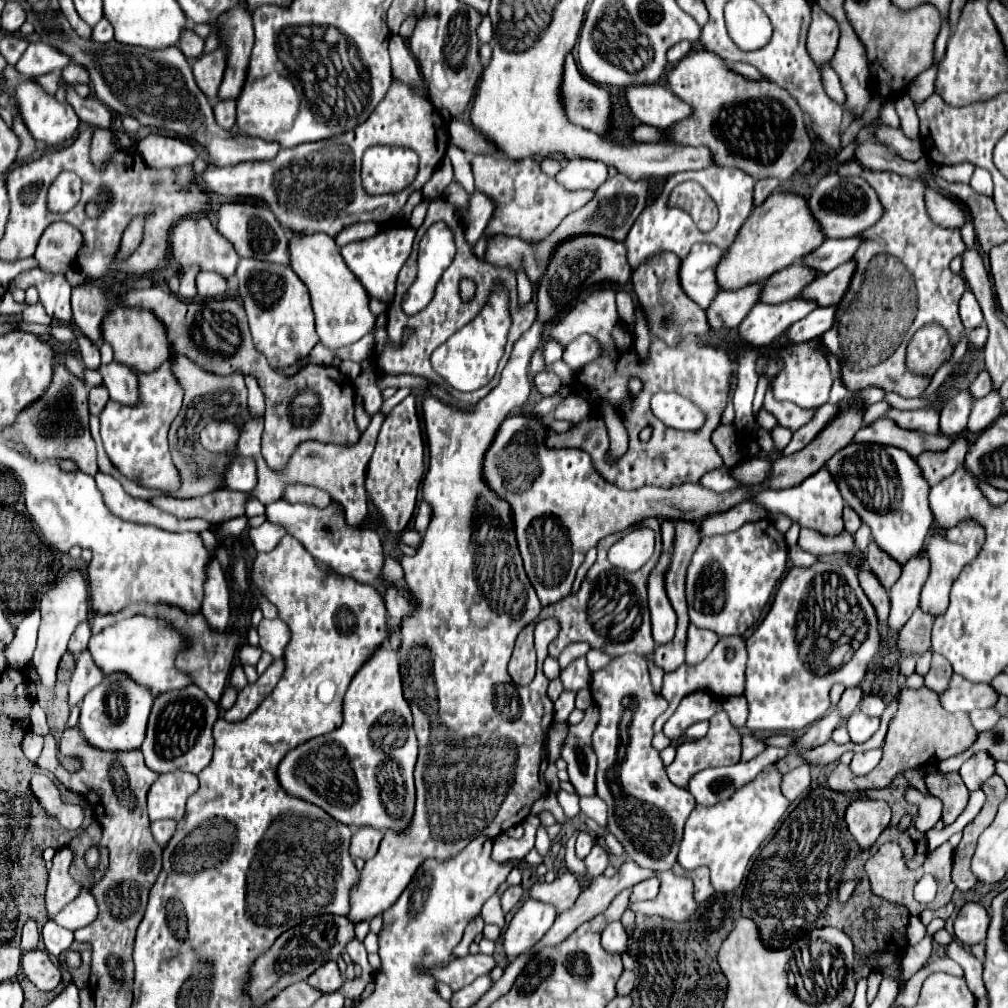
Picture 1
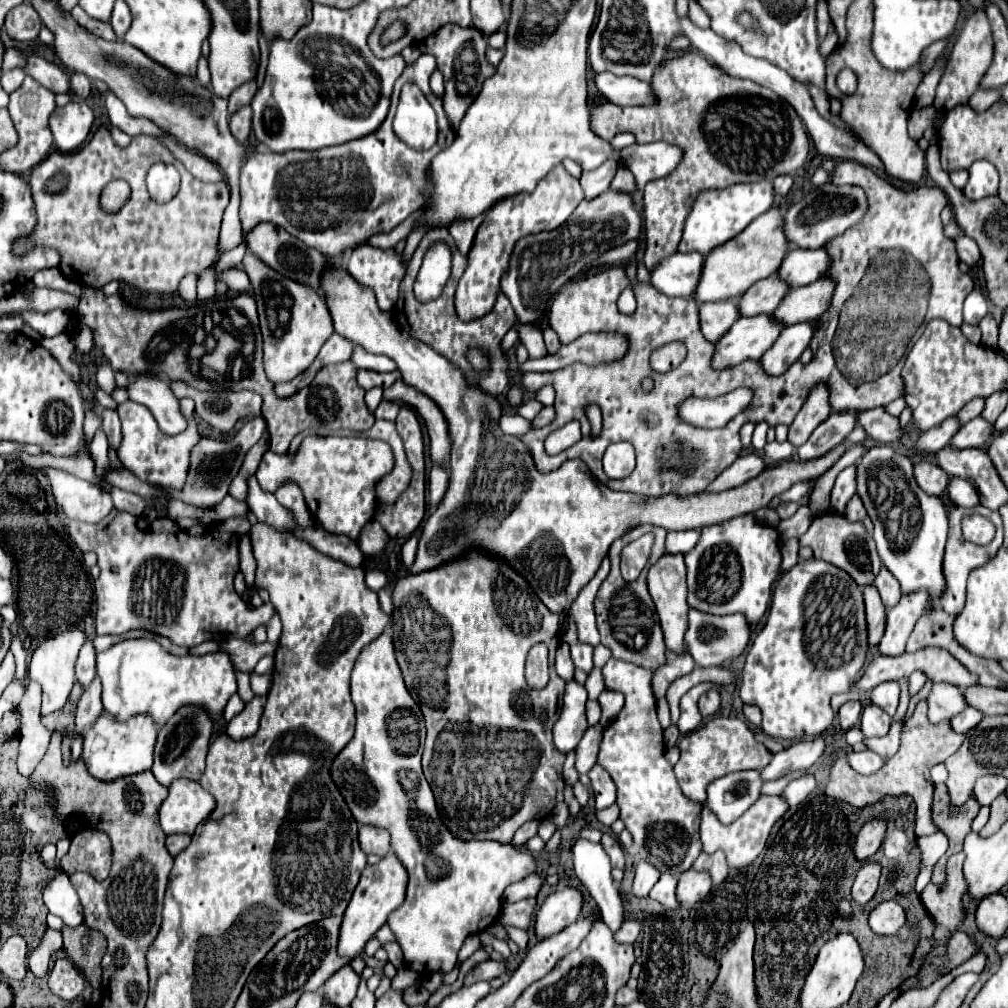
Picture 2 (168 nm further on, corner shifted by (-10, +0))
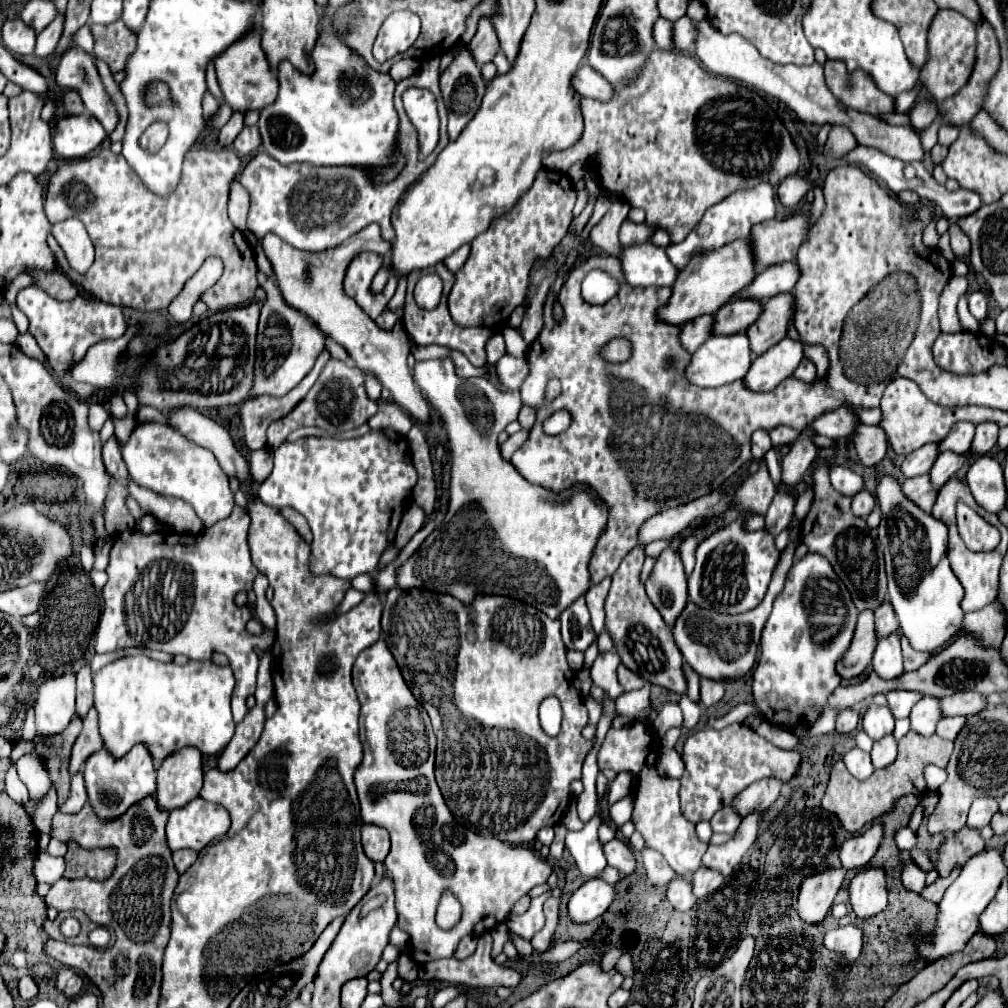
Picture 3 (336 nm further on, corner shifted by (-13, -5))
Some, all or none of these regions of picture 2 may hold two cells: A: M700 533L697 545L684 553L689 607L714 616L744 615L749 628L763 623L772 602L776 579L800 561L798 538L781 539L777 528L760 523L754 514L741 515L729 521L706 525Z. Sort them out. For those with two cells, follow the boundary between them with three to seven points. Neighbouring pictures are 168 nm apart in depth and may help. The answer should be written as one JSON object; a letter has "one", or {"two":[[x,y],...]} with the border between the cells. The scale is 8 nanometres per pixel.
{"A":{"two":[[781,539],[779,548],[781,556],[780,570],[782,572]]}}

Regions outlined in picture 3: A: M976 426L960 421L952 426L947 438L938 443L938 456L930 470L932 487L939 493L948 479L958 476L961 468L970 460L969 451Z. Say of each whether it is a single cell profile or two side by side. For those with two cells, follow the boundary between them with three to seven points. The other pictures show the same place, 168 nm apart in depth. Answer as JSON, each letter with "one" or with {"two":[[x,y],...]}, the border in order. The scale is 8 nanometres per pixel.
{"A":{"two":[[968,453],[954,453],[946,450],[939,455]]}}

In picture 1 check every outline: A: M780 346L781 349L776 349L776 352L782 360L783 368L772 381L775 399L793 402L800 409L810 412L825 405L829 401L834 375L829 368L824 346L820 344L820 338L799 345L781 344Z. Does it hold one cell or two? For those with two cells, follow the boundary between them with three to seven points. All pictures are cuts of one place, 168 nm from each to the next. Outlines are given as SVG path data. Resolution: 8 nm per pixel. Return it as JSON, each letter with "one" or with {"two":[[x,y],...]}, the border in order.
{"A":"one"}

